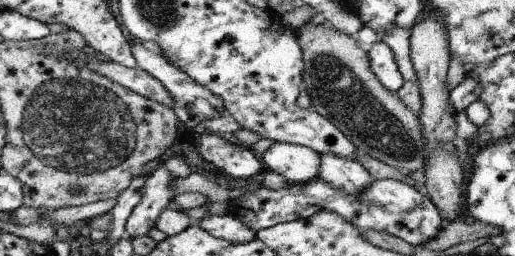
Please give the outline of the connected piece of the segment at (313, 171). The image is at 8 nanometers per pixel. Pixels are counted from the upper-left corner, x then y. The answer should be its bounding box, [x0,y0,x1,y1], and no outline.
[259,142,320,184]

